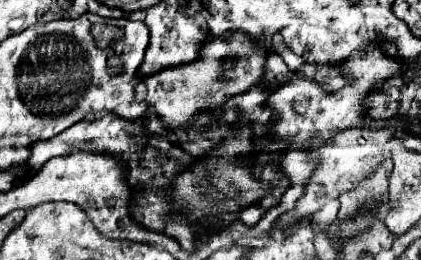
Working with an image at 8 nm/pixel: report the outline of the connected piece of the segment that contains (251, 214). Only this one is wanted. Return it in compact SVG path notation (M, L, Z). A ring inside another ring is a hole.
M258 203L258 205L250 205L250 207L244 207L242 211L238 211L238 219L246 221L246 225L254 225L262 217L262 213L264 213L264 209Z

